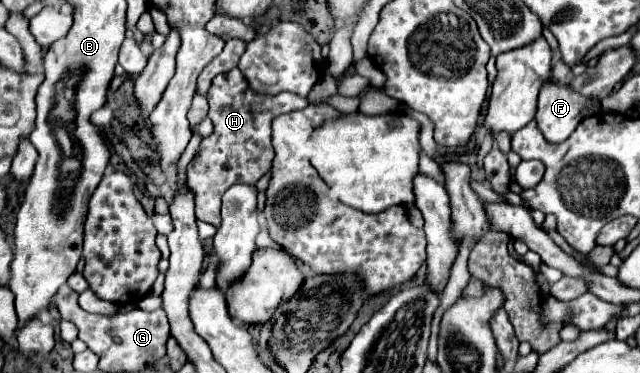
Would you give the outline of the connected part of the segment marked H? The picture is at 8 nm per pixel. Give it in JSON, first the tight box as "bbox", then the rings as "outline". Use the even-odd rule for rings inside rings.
{"bbox":[188,69,308,227],"outline":[[[232,69],[214,77],[212,87],[208,89],[208,103],[208,117],[214,131],[210,137],[202,139],[198,153],[188,165],[188,187],[194,193],[196,219],[220,227],[220,197],[224,191],[240,181],[258,181],[272,167],[272,119],[308,107],[308,99],[292,93],[278,93],[274,97],[256,95],[248,87],[244,75],[238,69]]]}

